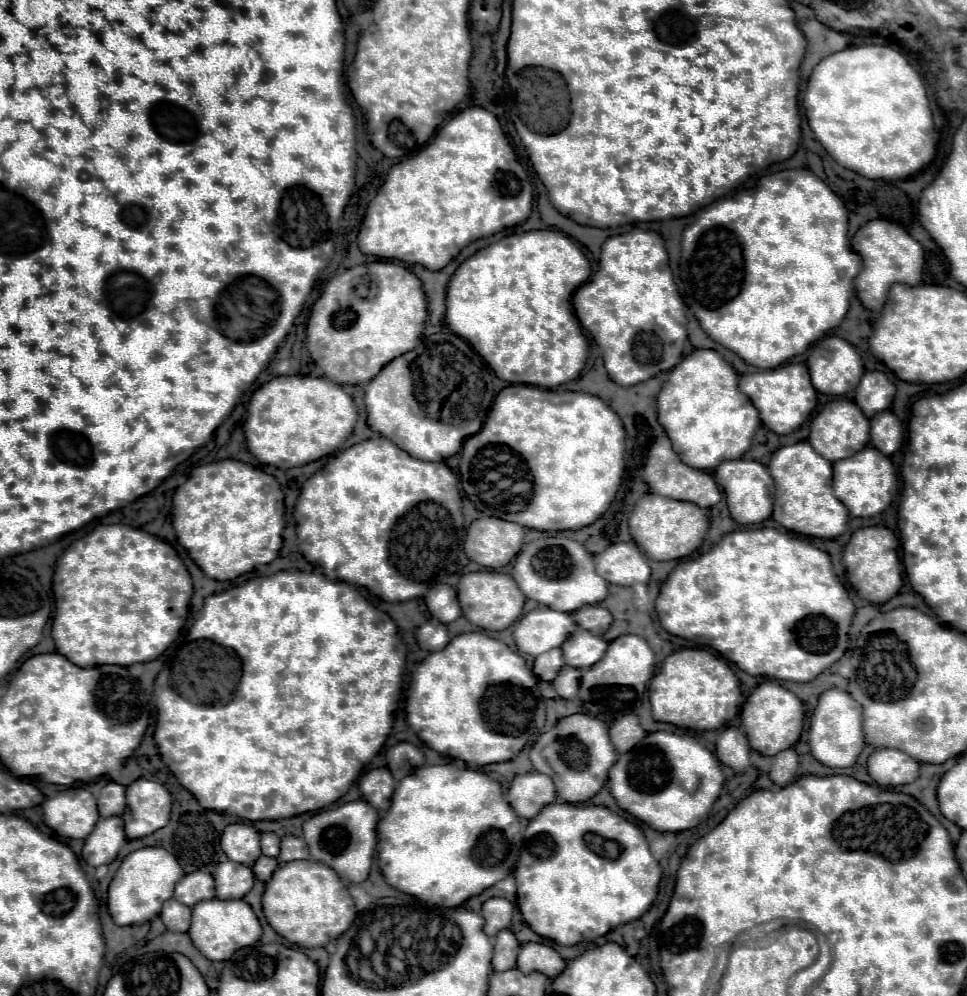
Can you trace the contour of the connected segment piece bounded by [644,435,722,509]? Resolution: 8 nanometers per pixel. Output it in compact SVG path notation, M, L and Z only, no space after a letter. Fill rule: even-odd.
M666 435L658 437L656 443L652 445L652 451L648 453L648 461L644 465L644 479L650 485L652 493L658 493L658 495L670 497L670 499L678 499L678 501L690 501L702 509L708 509L722 499L722 493L720 493L716 481L712 479L712 475L708 475L706 471L692 469L692 467L684 465L680 461L680 457L674 453L670 439Z

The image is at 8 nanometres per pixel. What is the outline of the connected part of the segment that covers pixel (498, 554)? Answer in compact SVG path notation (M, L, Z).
M480 517L472 521L464 541L464 553L474 563L498 569L508 565L520 551L524 527L496 517Z

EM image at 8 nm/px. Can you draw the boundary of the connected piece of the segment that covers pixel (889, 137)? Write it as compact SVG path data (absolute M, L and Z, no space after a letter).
M862 45L828 55L814 67L802 105L828 155L866 179L908 179L934 157L934 121L922 77L892 47Z

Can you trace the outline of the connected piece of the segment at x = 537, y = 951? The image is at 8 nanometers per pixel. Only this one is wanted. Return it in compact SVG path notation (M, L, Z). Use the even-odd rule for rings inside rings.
M524 943L518 953L518 969L524 973L540 971L544 975L556 977L564 971L564 959L544 943Z

